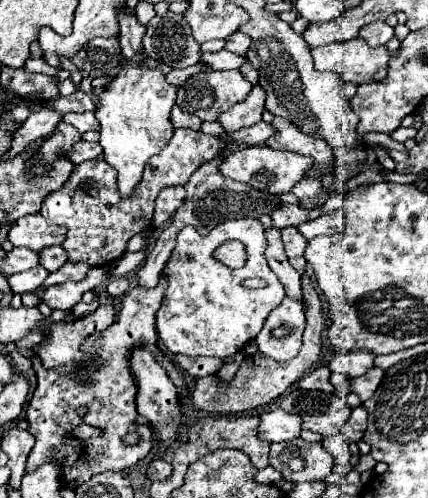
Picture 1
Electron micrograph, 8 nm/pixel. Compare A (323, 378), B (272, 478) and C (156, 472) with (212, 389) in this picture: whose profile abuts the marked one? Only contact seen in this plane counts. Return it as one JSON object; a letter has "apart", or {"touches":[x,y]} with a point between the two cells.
{"A":{"touches":[305,374]},"B":"apart","C":"apart"}

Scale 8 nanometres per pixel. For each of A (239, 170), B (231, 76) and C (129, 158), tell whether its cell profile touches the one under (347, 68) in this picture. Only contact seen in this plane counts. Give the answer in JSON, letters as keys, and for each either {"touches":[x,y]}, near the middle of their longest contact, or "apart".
{"A":"apart","B":"apart","C":"apart"}

